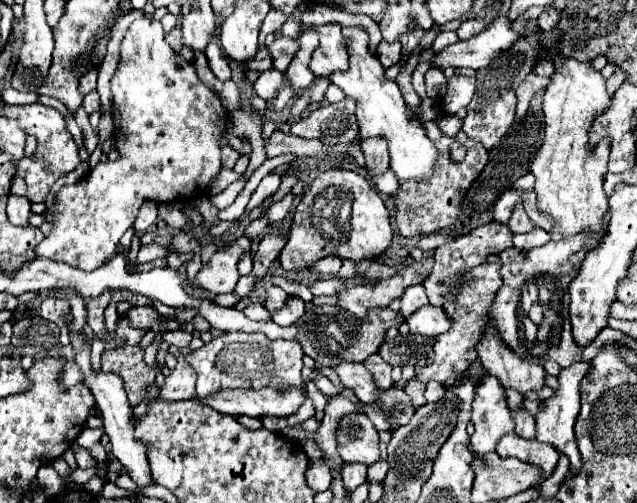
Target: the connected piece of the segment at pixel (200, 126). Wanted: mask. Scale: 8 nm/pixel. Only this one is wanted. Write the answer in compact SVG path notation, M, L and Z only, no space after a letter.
M140 17L130 25L122 41L120 65L112 77L112 95L116 95L112 137L120 157L110 163L98 163L82 181L64 185L58 191L52 209L44 211L46 221L52 223L52 231L36 247L38 257L62 261L82 271L98 269L115 255L120 241L118 233L132 227L144 201L172 203L192 199L192 195L202 195L222 169L220 139L226 131L229 112L222 107L220 97L198 79L196 67L190 61L184 61L166 43L160 21Z

